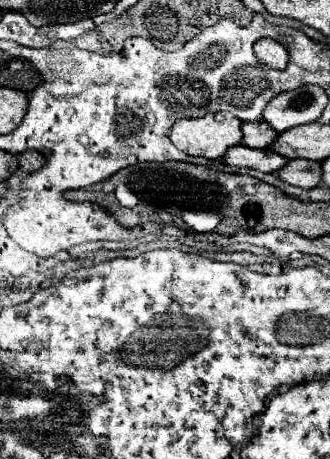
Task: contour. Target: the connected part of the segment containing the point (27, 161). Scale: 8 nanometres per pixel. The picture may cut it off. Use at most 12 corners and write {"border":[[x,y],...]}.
{"border":[[35,150],[17,154],[23,172],[35,172],[45,158]]}

